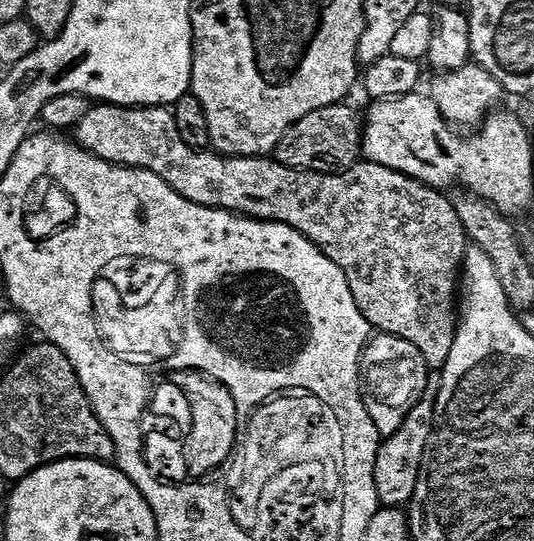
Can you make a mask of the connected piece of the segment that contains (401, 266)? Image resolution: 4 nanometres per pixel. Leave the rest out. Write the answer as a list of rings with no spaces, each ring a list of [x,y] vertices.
[[[94,103],[87,110],[87,114],[77,124],[75,129],[76,143],[80,144],[91,154],[95,154],[101,160],[112,164],[120,164],[127,168],[146,168],[148,172],[154,172],[159,178],[163,178],[183,198],[187,198],[196,204],[202,204],[208,208],[222,208],[225,212],[235,212],[248,216],[251,220],[271,220],[274,224],[286,224],[303,235],[315,245],[347,278],[351,286],[351,294],[355,294],[355,306],[367,318],[370,329],[386,336],[398,336],[407,342],[411,342],[423,354],[423,358],[429,363],[430,369],[440,370],[445,367],[448,356],[451,355],[451,346],[455,346],[455,336],[459,323],[459,281],[462,275],[462,264],[465,261],[465,251],[471,246],[467,233],[463,230],[463,222],[459,222],[459,214],[455,214],[455,206],[452,199],[444,191],[438,190],[431,184],[425,184],[422,180],[411,178],[402,172],[391,170],[387,166],[379,166],[368,162],[358,162],[354,168],[348,168],[345,172],[303,172],[299,168],[288,168],[280,164],[276,158],[263,156],[223,156],[214,154],[209,150],[198,150],[187,146],[183,138],[179,138],[179,126],[175,126],[175,118],[168,107],[163,108],[124,108],[118,104]]]

